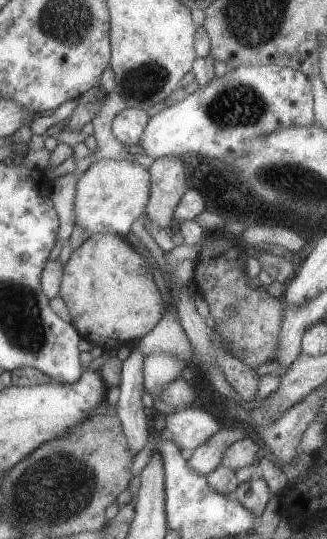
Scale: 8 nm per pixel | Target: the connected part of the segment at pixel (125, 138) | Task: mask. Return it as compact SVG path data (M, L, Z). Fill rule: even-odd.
M126 107L122 110L112 122L112 130L115 138L122 145L131 144L139 145L143 140L143 132L149 122L147 111L137 110L137 108Z

